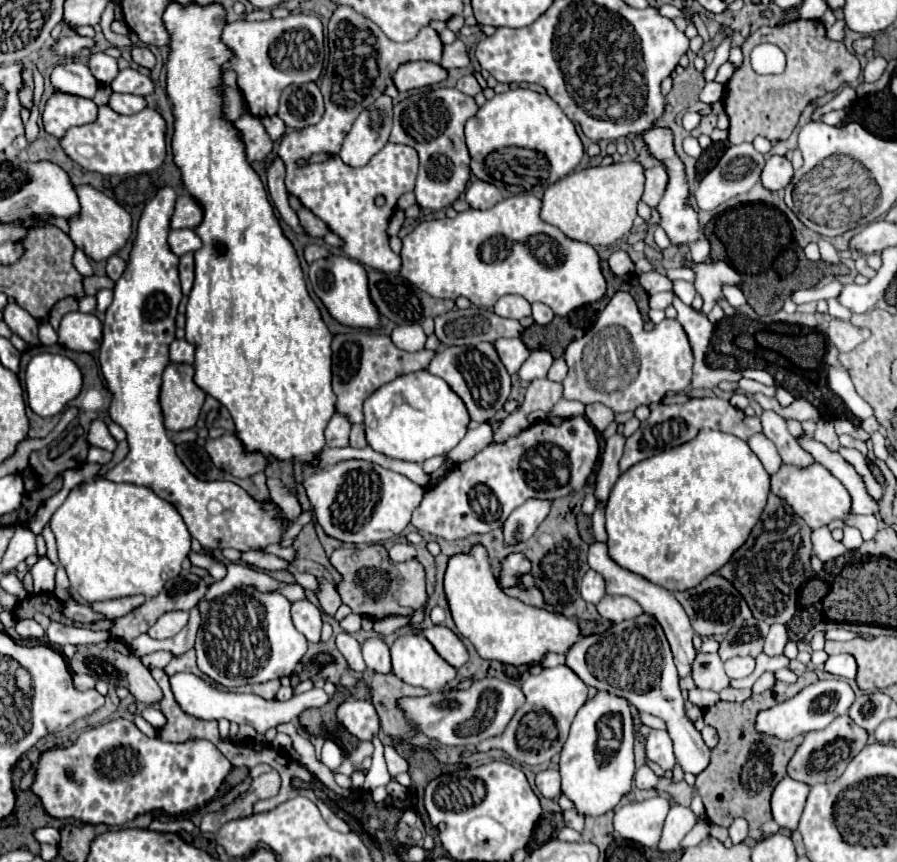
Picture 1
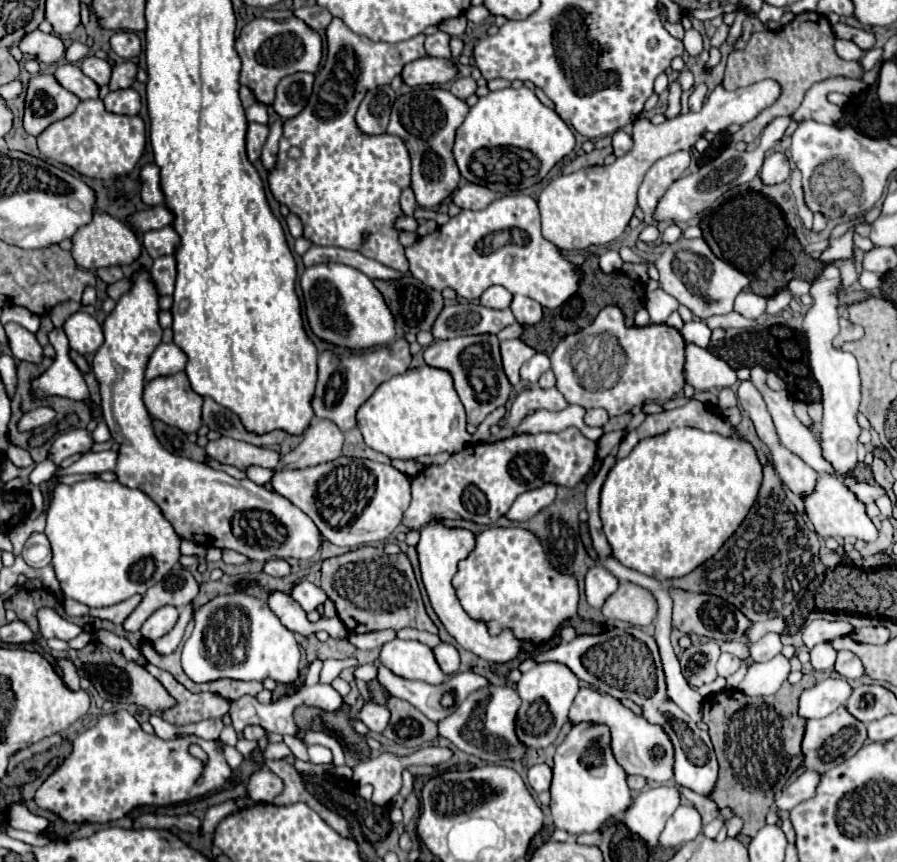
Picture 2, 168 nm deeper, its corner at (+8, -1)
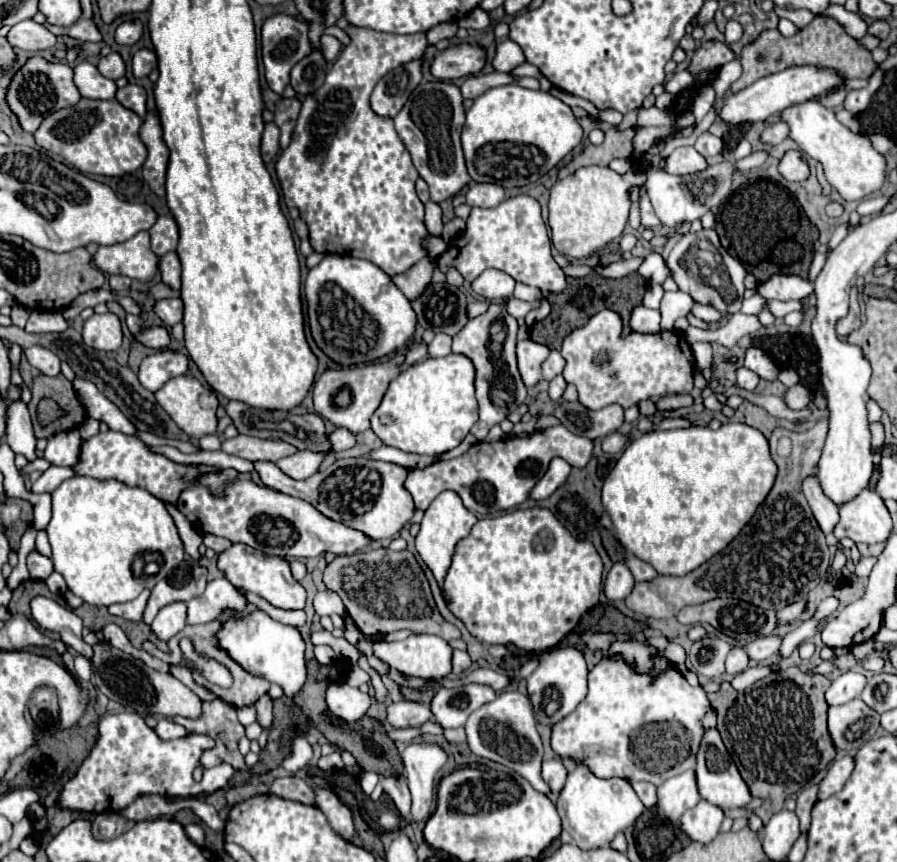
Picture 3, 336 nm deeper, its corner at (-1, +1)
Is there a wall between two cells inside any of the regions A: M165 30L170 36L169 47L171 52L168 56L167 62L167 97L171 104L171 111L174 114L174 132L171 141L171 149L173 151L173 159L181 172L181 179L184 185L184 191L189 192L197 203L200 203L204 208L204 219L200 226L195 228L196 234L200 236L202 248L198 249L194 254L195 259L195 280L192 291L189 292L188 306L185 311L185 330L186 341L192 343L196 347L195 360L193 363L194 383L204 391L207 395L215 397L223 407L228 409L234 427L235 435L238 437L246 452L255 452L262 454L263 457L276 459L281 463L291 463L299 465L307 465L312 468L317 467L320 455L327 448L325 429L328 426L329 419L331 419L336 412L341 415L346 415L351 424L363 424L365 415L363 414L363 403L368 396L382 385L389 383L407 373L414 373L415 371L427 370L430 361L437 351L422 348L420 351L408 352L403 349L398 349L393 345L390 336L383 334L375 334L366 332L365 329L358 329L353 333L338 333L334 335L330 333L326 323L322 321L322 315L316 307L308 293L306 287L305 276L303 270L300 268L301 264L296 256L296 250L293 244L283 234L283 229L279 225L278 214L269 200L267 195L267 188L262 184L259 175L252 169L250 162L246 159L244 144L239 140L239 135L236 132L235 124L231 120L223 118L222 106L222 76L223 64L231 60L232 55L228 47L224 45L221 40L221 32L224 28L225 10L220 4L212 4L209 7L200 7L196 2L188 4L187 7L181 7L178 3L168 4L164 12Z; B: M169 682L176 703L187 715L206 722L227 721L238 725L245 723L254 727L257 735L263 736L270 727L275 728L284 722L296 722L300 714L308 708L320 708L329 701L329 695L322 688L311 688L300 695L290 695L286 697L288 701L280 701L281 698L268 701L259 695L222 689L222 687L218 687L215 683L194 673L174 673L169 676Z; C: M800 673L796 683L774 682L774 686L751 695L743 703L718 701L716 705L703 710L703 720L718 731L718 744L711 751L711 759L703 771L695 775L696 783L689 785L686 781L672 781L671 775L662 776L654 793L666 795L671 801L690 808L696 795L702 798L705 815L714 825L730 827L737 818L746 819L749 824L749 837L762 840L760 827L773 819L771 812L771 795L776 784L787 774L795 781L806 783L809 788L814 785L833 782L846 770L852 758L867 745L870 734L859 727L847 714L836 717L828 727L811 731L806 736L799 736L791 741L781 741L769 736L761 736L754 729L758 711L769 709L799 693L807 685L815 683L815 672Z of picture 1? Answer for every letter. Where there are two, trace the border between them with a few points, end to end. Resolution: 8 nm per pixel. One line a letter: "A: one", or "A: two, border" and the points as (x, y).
A: two, border (333, 336), (330, 342), (332, 353), (330, 369), (331, 387), (336, 398), (336, 411)
B: one
C: two, border (803, 736), (802, 742), (786, 765), (787, 773)

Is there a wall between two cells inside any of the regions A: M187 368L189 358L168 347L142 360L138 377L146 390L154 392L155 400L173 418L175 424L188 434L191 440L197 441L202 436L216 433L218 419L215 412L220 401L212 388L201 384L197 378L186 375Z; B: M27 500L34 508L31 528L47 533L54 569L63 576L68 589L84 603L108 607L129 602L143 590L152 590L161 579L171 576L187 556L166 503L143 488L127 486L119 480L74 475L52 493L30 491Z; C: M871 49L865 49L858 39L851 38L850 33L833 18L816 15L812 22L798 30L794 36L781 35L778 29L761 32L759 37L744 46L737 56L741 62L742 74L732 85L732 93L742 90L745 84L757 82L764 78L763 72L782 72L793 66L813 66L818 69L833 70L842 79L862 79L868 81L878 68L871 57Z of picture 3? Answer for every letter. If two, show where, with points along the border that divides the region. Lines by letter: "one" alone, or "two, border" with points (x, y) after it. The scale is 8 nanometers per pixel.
A: two, border (185, 375), (171, 377), (154, 393)
B: two, border (50, 493), (51, 517), (45, 531)
C: one

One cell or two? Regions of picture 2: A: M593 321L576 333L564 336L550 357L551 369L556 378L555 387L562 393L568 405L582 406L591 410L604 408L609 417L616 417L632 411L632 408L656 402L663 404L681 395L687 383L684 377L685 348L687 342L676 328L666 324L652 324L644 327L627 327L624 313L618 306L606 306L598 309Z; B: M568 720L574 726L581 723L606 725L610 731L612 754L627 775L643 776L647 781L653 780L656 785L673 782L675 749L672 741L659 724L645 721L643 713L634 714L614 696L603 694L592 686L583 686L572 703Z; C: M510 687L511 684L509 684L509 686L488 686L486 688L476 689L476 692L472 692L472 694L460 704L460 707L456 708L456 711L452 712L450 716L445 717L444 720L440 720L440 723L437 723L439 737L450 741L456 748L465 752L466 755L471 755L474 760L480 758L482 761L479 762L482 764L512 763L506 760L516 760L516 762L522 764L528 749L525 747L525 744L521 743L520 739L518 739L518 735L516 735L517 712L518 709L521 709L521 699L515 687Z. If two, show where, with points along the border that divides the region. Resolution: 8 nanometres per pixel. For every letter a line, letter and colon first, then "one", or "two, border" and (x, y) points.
A: one
B: one
C: one

